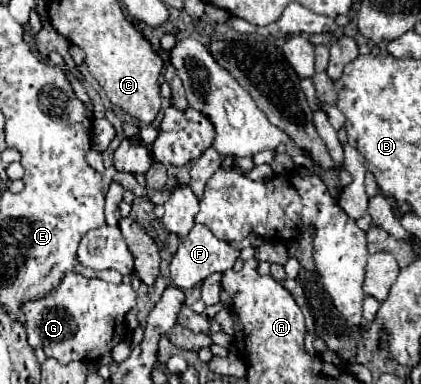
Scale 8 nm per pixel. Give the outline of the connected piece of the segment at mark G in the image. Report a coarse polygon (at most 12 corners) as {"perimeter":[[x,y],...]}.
{"perimeter":[[67,273],[23,303],[27,341],[61,365],[125,339],[127,283]]}

